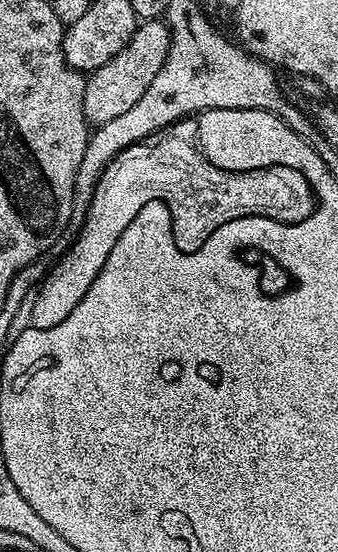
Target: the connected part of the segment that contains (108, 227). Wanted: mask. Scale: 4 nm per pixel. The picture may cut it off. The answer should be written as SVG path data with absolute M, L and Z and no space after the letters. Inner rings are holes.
M192 117L173 122L148 140L128 146L103 168L77 239L53 267L48 267L39 289L32 295L29 326L55 328L55 324L63 324L63 320L75 312L79 300L87 296L87 288L95 284L95 276L99 276L103 264L107 264L107 256L111 256L111 248L115 248L127 224L152 202L169 207L180 217L182 214L186 232L194 234L197 240L214 234L220 226L236 218L277 220L283 216L280 214L304 216L316 206L313 188L301 171L286 166L224 170L205 159L197 141L197 124Z

